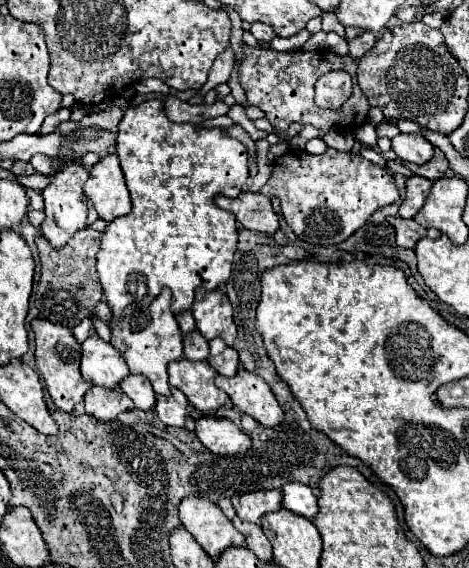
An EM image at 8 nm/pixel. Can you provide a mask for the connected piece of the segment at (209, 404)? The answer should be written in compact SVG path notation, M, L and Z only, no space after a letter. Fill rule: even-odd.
M176 360L168 364L170 386L182 390L190 404L194 404L204 414L212 414L222 408L230 398L226 392L214 386L216 370L208 362Z

